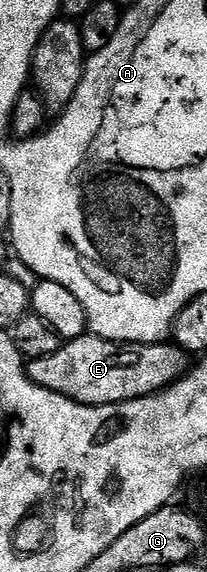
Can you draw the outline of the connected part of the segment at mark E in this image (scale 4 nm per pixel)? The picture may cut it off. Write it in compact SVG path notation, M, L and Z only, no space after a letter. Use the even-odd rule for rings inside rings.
M86 334L62 343L55 354L47 354L47 358L35 358L28 361L29 377L39 386L52 392L58 392L73 400L77 404L103 406L104 404L118 404L135 398L150 396L162 392L169 384L181 379L190 367L190 357L172 342L158 342L155 344L117 344L113 340L104 340L102 336Z

